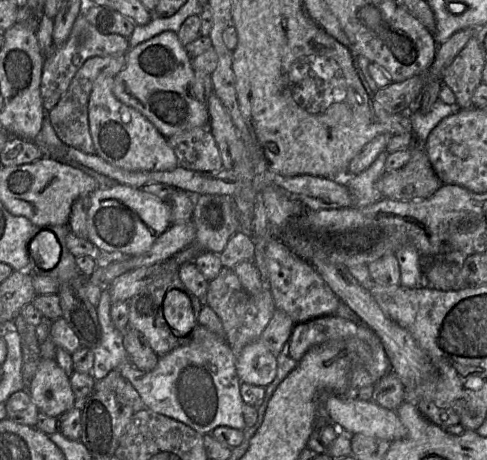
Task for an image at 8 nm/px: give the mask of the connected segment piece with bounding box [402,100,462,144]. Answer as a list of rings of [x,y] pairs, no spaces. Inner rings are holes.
[[[437,100],[430,111],[422,112],[402,112],[407,116],[413,127],[413,134],[418,142],[426,142],[432,130],[447,116],[462,109],[456,103],[452,105],[445,104]]]

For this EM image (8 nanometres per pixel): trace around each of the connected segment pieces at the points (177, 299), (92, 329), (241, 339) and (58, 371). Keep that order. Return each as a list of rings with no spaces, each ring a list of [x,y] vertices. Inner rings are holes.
[[[173,289],[166,293],[163,301],[163,314],[176,336],[187,335],[194,324],[194,313],[188,296]]]
[[[66,225],[57,226],[34,226],[31,235],[31,240],[42,230],[50,230],[56,234],[62,246],[62,253],[58,264],[51,270],[41,272],[41,275],[55,278],[59,281],[60,287],[57,295],[60,299],[60,306],[63,311],[62,317],[66,320],[69,327],[73,330],[79,339],[81,347],[93,349],[96,348],[101,342],[102,330],[99,324],[97,315],[97,306],[91,304],[85,297],[85,284],[90,282],[87,275],[82,273],[76,264],[76,257],[69,252],[65,245],[65,238],[70,233],[69,227]]]
[[[222,267],[217,277],[209,281],[205,303],[221,319],[224,339],[236,356],[246,345],[259,340],[276,310],[272,294],[267,286],[259,294],[252,295],[243,288],[233,269],[226,267]]]
[[[53,359],[40,361],[27,392],[40,413],[59,418],[75,406],[69,376]]]

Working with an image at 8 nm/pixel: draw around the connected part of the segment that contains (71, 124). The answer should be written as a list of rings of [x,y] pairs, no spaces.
[[[126,54],[118,56],[91,57],[73,77],[68,89],[58,103],[47,113],[58,138],[67,146],[74,147],[85,154],[95,154],[88,120],[88,102],[94,81],[101,75],[114,77],[124,67]]]

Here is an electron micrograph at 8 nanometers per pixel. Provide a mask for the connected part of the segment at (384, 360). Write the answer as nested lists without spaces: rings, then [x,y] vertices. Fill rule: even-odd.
[[[335,315],[320,316],[308,323],[298,323],[294,326],[291,336],[282,351],[276,356],[277,374],[271,384],[265,387],[264,402],[269,402],[277,387],[296,368],[301,358],[312,347],[327,342],[337,342],[344,349],[350,362],[349,388],[360,389],[374,386],[390,371],[390,362],[378,336],[361,322],[353,322]]]

